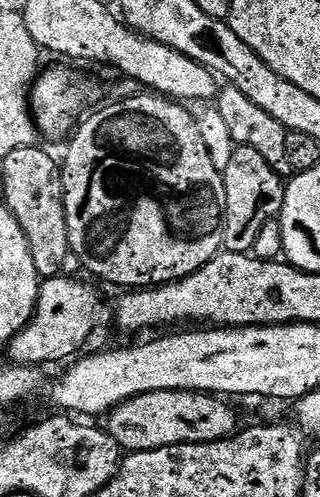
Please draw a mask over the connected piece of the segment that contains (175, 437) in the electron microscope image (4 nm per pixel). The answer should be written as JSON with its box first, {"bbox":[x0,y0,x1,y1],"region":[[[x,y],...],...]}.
{"bbox":[107,389,239,453],"region":[[[192,389],[144,393],[111,410],[107,417],[107,431],[122,450],[135,453],[168,445],[222,441],[225,437],[232,437],[239,429],[237,413],[225,401],[228,400],[211,393],[195,393]]]}

